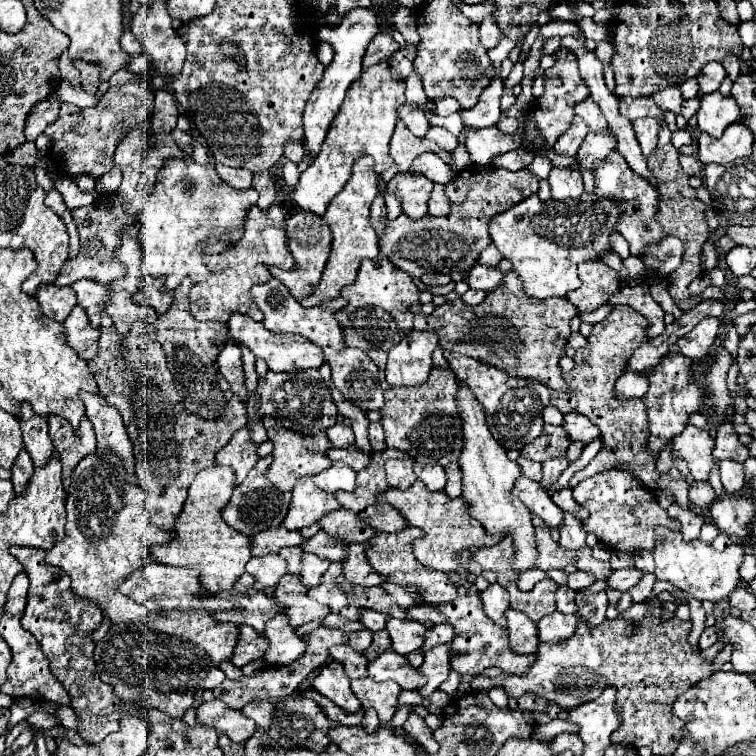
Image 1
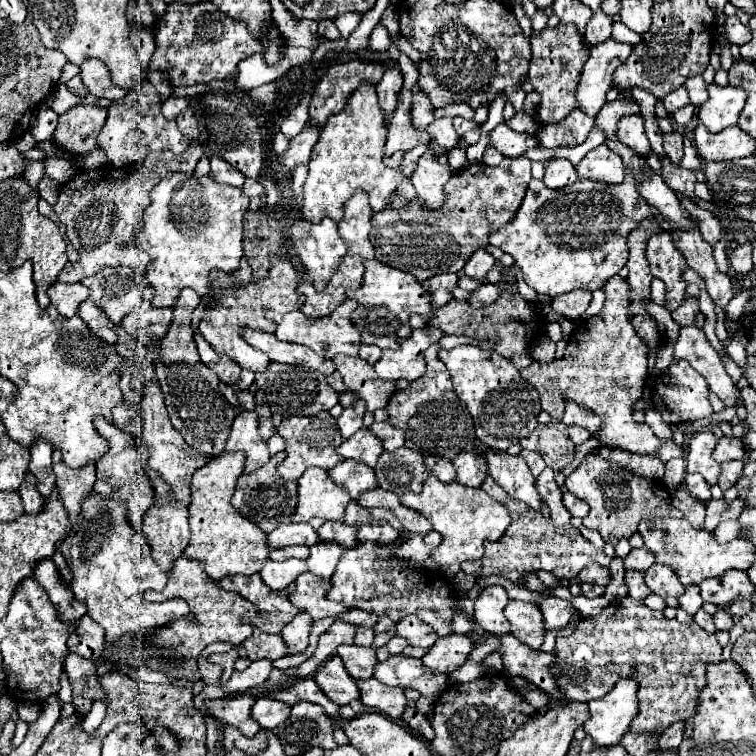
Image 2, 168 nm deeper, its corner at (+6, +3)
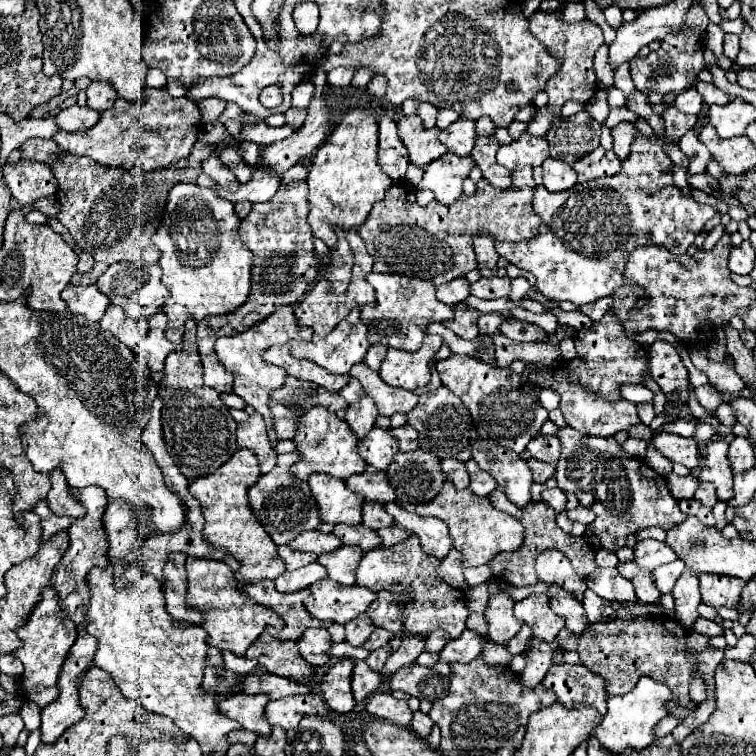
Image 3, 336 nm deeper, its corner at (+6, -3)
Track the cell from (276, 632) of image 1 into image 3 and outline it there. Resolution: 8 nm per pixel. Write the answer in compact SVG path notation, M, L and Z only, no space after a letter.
M321 626L319 628L307 628L303 632L303 636L297 640L301 658L313 666L321 666L327 662L325 652L329 650L329 644L331 644L331 638L329 638L327 630Z

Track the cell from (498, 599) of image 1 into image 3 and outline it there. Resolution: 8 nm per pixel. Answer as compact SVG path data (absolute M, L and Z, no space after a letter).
M505 592L489 596L489 604L485 608L485 620L487 620L487 638L495 644L507 644L523 626L513 616L513 598Z

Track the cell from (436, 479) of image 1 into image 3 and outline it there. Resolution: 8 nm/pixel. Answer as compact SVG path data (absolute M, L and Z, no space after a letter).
M444 458L441 460L442 473L457 490L463 490L469 486L469 474L465 472L465 464L455 458Z

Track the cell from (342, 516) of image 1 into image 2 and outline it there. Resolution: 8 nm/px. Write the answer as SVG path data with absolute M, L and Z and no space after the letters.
M351 500L349 506L347 506L343 522L349 524L349 526L363 526L363 524L371 524L375 520L371 518L371 510L365 510L361 504L357 504L355 500Z

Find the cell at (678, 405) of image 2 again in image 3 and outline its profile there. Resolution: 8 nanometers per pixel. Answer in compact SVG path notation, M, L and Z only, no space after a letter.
M721 404L721 406L715 410L715 416L717 416L719 422L725 424L725 426L733 426L733 424L737 422L735 416L733 416L733 410L727 408L727 404Z

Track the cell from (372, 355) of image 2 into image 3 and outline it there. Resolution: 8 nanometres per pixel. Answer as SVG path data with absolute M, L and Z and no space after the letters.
M371 346L371 348L369 348L369 352L365 354L365 360L363 360L363 362L365 362L371 370L379 370L379 366L381 366L381 362L383 362L385 354L387 354L387 348Z

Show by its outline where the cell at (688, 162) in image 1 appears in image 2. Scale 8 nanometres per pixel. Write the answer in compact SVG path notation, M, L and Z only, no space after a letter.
M677 130L663 134L663 148L665 148L667 156L669 156L675 164L679 164L681 158L683 158L683 136L681 136Z

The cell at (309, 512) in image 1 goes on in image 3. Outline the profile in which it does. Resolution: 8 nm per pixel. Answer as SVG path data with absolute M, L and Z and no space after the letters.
M313 474L309 488L317 500L317 510L321 522L357 526L361 522L361 496L349 492L341 480L333 480L325 474Z

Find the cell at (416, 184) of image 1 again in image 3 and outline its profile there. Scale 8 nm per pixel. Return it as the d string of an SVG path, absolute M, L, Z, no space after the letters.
M447 152L427 164L425 176L417 184L417 190L431 190L435 200L449 206L461 196L461 184L469 176L473 164L475 162L471 156L457 156Z

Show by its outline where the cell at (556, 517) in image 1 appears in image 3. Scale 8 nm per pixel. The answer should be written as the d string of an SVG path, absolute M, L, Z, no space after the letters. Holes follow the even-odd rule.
M473 444L473 460L497 480L497 488L505 492L517 508L525 508L531 502L531 470L519 454L499 444ZM477 448L483 450L477 454Z

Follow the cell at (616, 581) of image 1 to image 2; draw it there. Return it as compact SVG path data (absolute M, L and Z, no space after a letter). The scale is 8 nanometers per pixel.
M633 548L631 554L625 558L625 568L633 570L647 570L651 564L655 564L655 558L645 548Z

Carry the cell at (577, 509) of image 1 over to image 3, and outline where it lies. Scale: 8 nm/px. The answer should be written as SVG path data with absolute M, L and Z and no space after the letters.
M577 506L577 508L573 508L573 510L567 510L567 516L569 516L569 520L581 522L581 524L585 524L585 526L595 520L593 510L589 510L589 508L585 508L585 506Z

